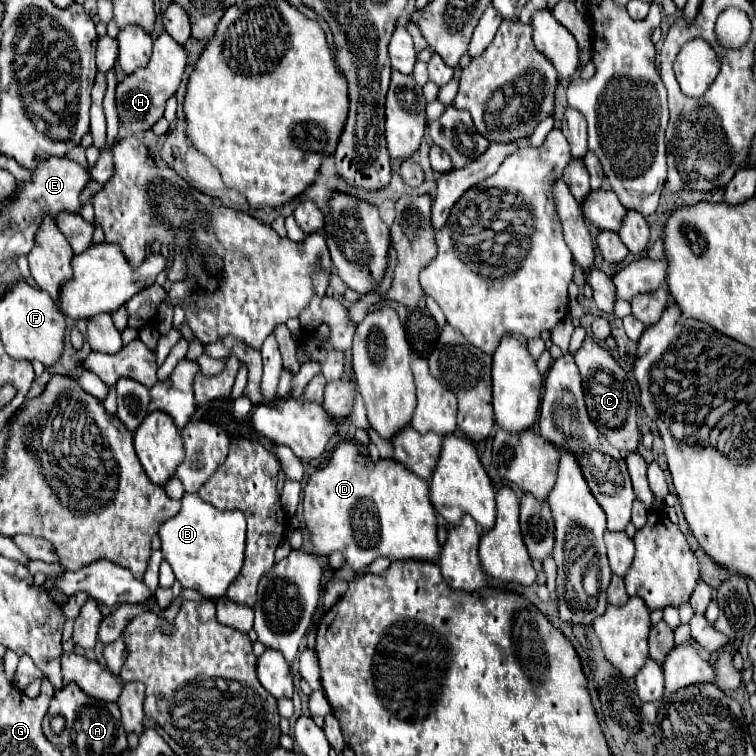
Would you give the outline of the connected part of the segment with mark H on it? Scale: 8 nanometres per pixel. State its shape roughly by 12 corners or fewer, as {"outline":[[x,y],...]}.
{"outline":[[169,34],[115,90],[119,124],[151,128],[181,84],[187,54]]}

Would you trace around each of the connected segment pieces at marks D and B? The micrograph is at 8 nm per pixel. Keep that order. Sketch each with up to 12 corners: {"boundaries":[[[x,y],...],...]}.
{"boundaries":[[[343,440],[303,492],[313,552],[439,560],[429,482]],[[197,494],[159,526],[183,588],[219,598],[243,566],[247,522]]]}

